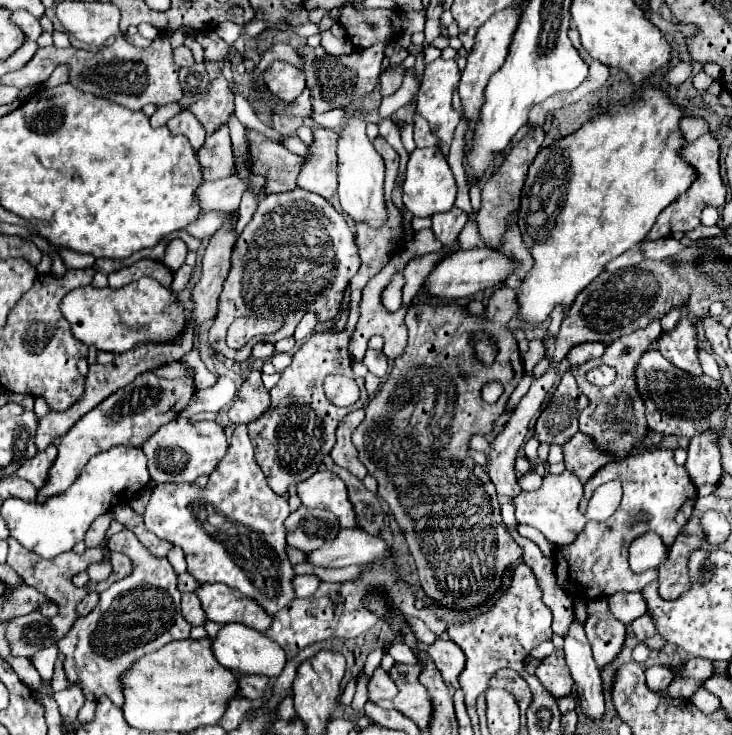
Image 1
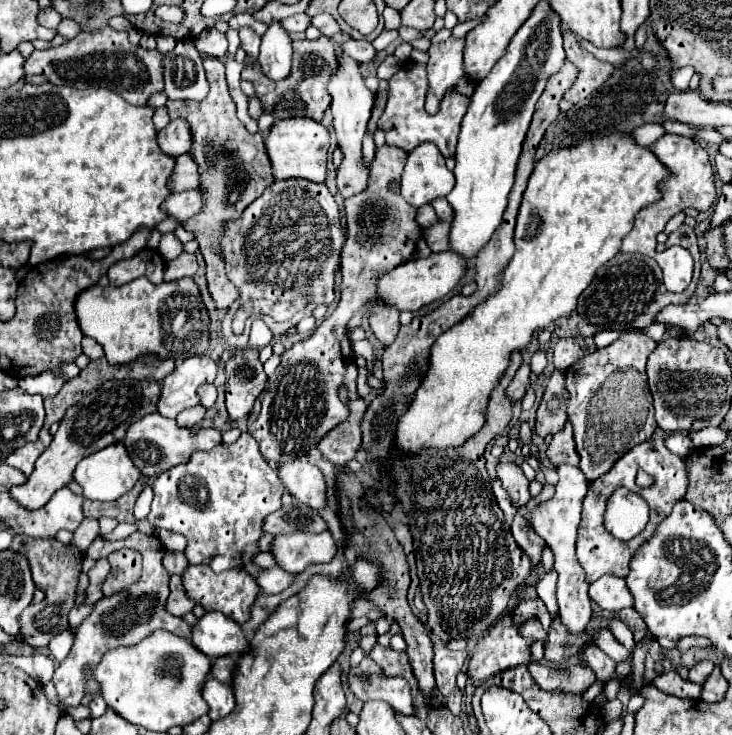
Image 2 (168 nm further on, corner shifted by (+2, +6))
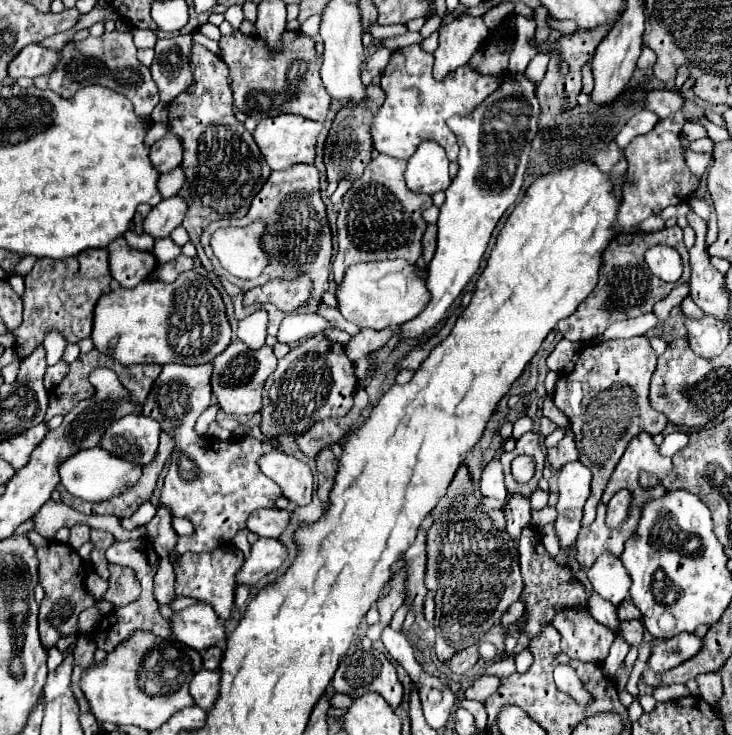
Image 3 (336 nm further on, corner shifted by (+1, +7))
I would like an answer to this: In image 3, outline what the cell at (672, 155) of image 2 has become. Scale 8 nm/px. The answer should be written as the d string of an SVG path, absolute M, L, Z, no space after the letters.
M675 112L665 120L659 120L657 126L641 136L635 136L627 148L625 156L629 160L627 184L623 188L623 198L619 206L619 226L623 232L637 232L637 224L649 218L649 214L659 214L667 206L683 202L691 190L699 186L699 180L691 176L687 164L683 162L683 146L679 142L679 132L685 124L685 114Z

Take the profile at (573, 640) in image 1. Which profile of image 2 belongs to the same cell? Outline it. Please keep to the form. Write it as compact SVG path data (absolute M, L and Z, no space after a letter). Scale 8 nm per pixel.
M560 465L558 467L558 475L560 481L556 485L556 493L552 499L538 503L532 511L528 511L526 507L518 509L518 505L510 505L510 497L500 481L496 479L492 485L492 491L496 495L496 501L500 505L500 509L504 512L504 519L510 525L513 518L518 513L522 513L522 517L526 517L526 521L530 521L532 529L550 545L554 557L556 557L556 573L558 573L558 605L560 605L560 621L562 625L566 625L566 629L572 635L578 635L582 631L586 631L588 621L592 617L592 609L590 609L590 597L588 597L588 583L584 579L584 569L580 567L580 563L576 561L576 531L580 525L580 511L582 511L582 499L588 491L588 483L584 485L584 473L580 471L580 467L572 467L572 465Z

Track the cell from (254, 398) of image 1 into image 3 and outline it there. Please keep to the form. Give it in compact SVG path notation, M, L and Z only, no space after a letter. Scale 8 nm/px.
M233 340L229 348L213 360L213 374L211 374L211 390L217 398L217 404L221 410L229 416L249 416L261 410L263 400L263 384L267 376L275 370L277 358L269 346L263 346L259 350L247 348L241 340Z

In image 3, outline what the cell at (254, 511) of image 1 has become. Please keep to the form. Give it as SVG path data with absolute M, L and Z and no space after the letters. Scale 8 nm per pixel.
M167 364L163 366L161 374L157 376L145 404L143 404L143 414L149 418L155 418L161 424L161 430L169 430L173 440L175 440L175 456L169 462L163 492L161 492L161 504L169 506L173 514L187 516L195 524L195 534L183 536L177 540L175 552L185 554L185 552L211 552L215 550L221 542L231 540L237 530L243 530L245 520L251 512L259 508L271 508L275 506L275 500L281 496L279 486L275 486L273 480L269 480L265 474L259 472L257 460L263 454L263 446L259 440L245 436L245 440L235 440L235 442L221 442L215 438L205 438L195 432L195 420L201 416L209 404L211 404L211 364L203 366L183 366L183 364Z

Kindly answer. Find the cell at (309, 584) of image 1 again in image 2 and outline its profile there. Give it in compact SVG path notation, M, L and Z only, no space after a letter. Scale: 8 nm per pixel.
M278 567L264 569L262 575L264 577L256 579L256 581L262 587L262 593L270 593L270 595L282 593L284 589L288 589L294 583L294 577L296 577L296 573L286 573L284 569L278 569Z

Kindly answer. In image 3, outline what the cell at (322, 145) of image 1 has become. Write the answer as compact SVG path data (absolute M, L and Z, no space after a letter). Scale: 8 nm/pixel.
M283 114L283 116L273 116L267 120L261 120L253 132L253 138L261 150L261 154L265 156L267 164L271 166L271 170L285 170L291 164L313 164L315 162L315 144L317 144L317 134L321 132L321 124L307 120L303 116L291 116L291 114Z

